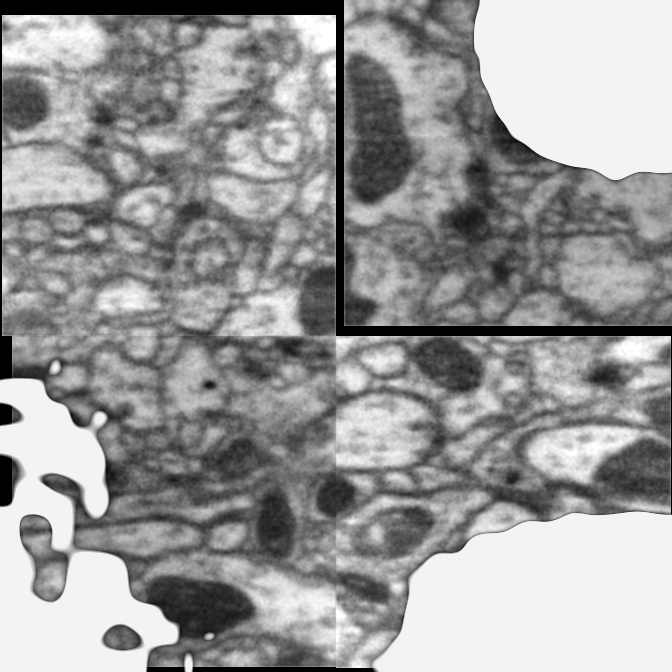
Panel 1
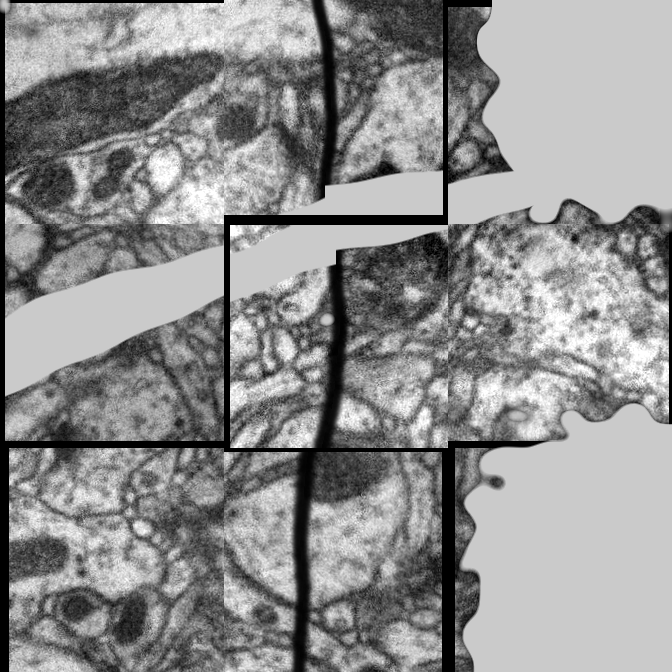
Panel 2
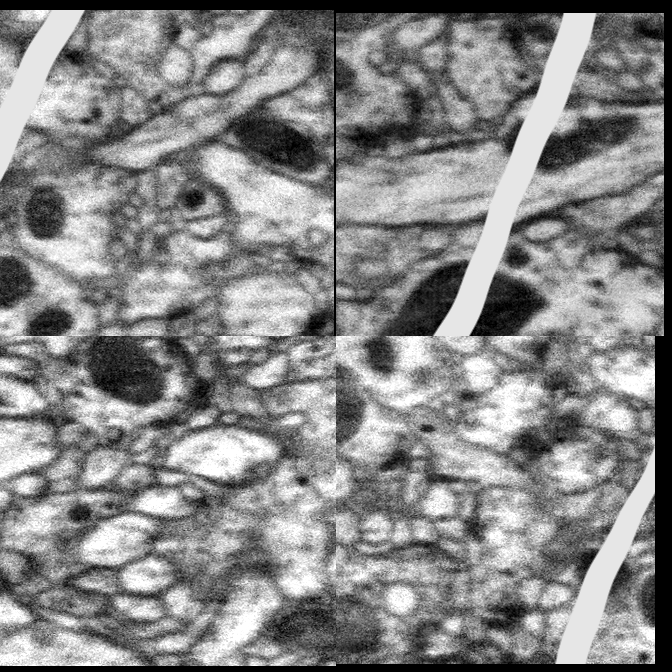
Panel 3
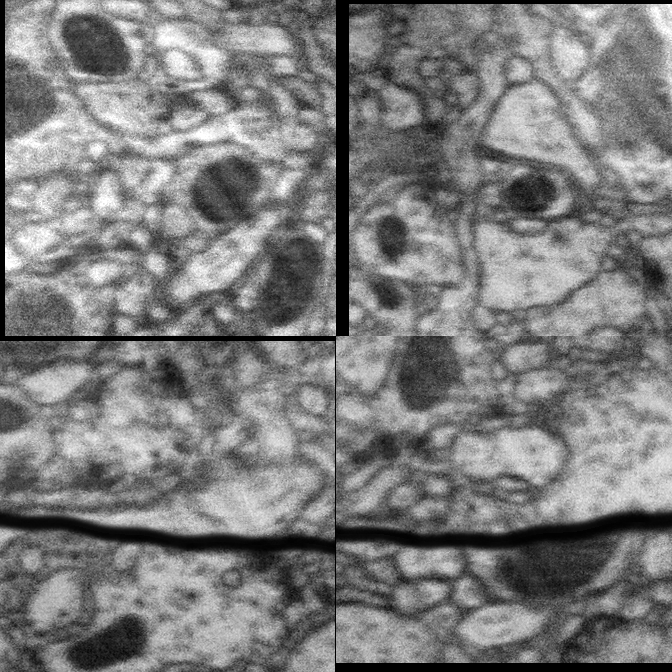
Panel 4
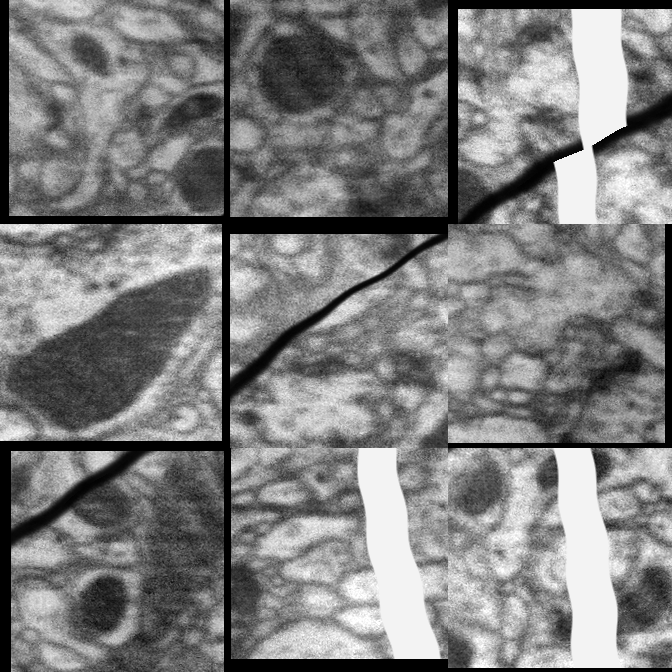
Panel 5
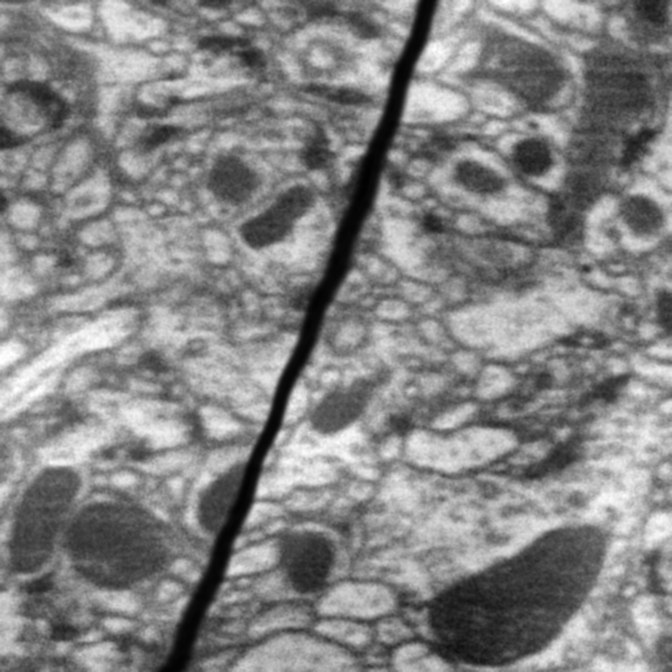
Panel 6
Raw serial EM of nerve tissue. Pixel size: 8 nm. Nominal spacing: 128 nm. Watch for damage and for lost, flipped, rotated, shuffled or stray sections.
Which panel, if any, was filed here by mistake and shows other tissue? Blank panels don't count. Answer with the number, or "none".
2

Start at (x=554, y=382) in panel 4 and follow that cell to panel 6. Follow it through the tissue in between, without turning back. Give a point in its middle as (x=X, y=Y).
(x=498, y=381)

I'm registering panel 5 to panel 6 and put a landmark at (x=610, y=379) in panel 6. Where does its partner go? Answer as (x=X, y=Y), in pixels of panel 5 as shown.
(x=618, y=367)

